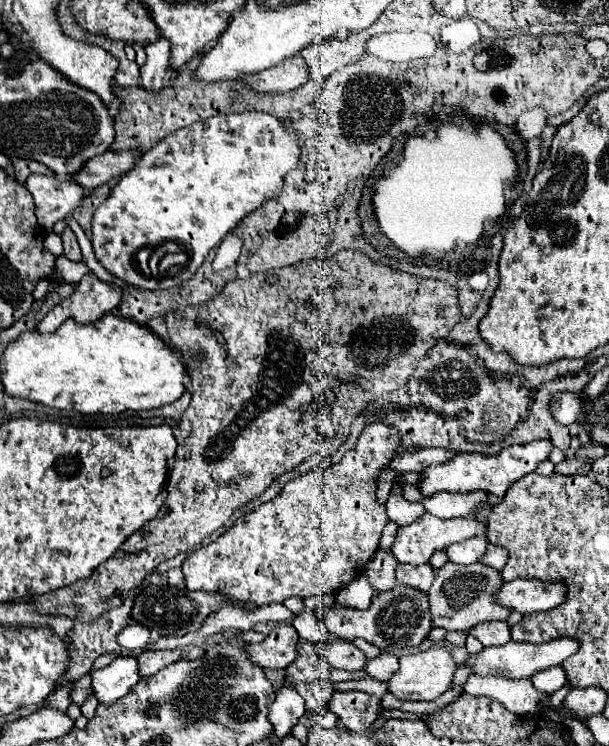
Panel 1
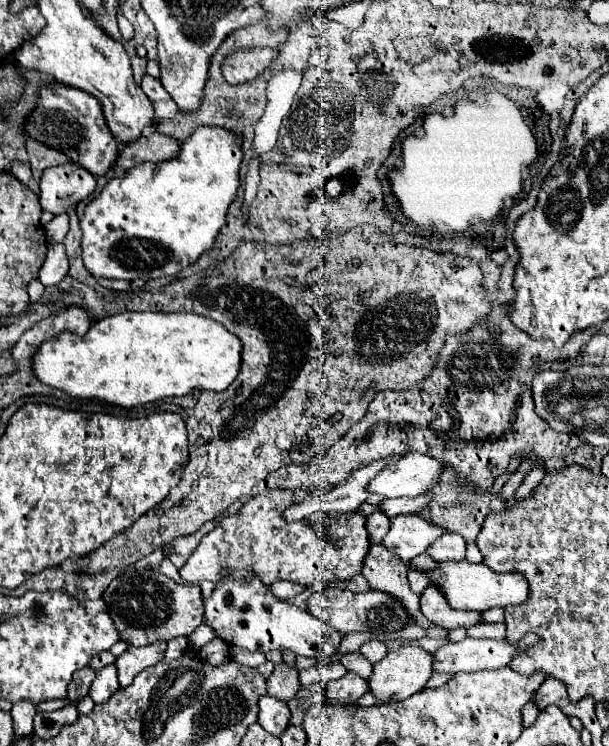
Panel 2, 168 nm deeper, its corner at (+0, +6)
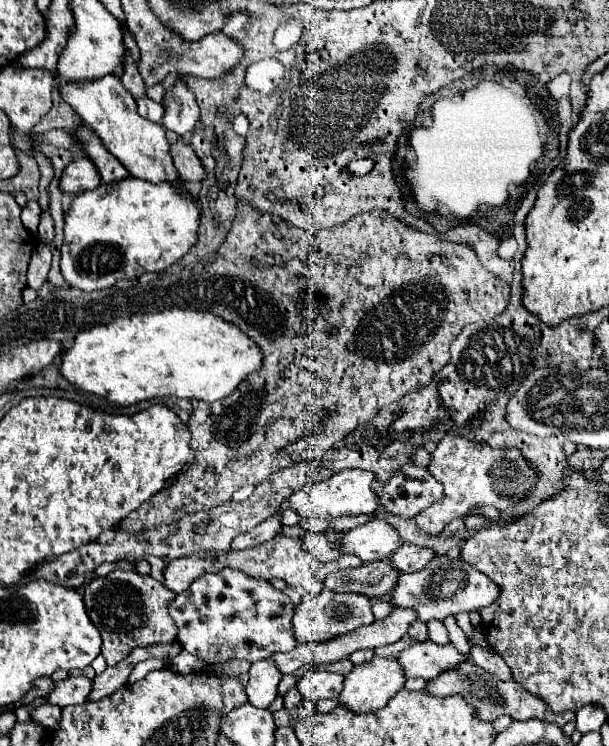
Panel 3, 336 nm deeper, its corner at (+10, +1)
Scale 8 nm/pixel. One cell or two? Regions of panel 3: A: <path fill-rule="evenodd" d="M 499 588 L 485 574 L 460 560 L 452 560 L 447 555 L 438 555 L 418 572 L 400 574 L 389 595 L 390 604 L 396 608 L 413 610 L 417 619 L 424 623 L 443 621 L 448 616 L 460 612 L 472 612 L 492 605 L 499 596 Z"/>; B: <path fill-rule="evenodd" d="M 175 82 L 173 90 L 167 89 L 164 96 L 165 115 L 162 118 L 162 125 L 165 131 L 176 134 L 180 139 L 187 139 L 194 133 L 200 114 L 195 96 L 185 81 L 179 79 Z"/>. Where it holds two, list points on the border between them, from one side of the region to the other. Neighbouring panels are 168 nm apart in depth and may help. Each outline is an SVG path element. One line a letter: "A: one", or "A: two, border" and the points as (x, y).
A: one
B: one

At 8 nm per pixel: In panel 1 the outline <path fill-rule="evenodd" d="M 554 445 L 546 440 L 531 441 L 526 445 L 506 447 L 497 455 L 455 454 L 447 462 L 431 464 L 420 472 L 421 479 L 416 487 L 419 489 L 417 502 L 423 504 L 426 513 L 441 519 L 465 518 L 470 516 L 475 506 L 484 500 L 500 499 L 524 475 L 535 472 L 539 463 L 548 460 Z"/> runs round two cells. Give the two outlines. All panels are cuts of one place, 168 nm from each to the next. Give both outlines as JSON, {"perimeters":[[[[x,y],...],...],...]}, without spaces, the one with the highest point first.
{"perimeters":[[[[536,440],[526,445],[506,447],[497,455],[455,454],[455,457],[447,462],[431,464],[424,468],[423,472],[420,472],[421,479],[416,487],[422,498],[430,498],[442,491],[467,494],[481,490],[488,493],[490,498],[497,495],[495,499],[500,499],[507,494],[513,483],[518,482],[524,475],[535,472],[539,463],[548,460],[553,448],[554,445],[546,440]]],[[[442,491],[433,494],[430,498],[419,495],[417,502],[423,504],[426,513],[441,519],[465,518],[470,516],[475,506],[488,500],[490,497],[484,491],[472,491],[467,494],[455,494]]]]}

